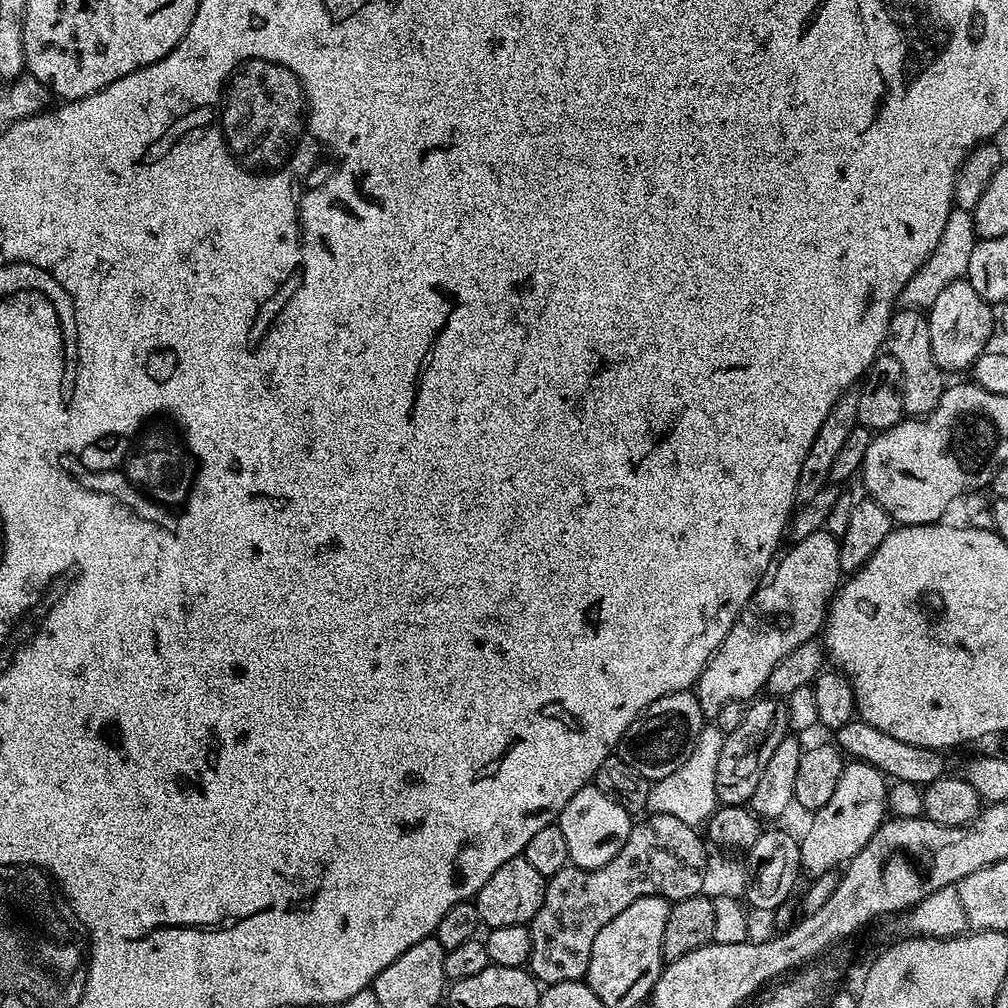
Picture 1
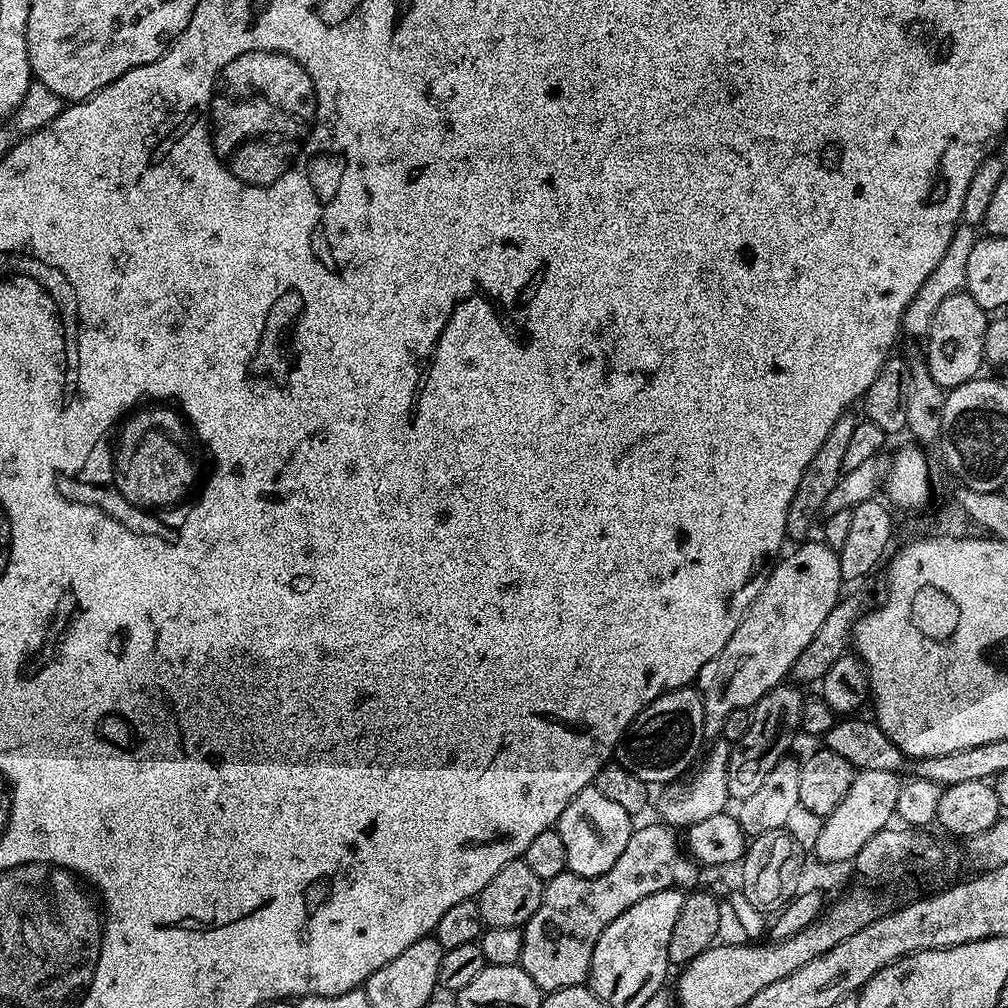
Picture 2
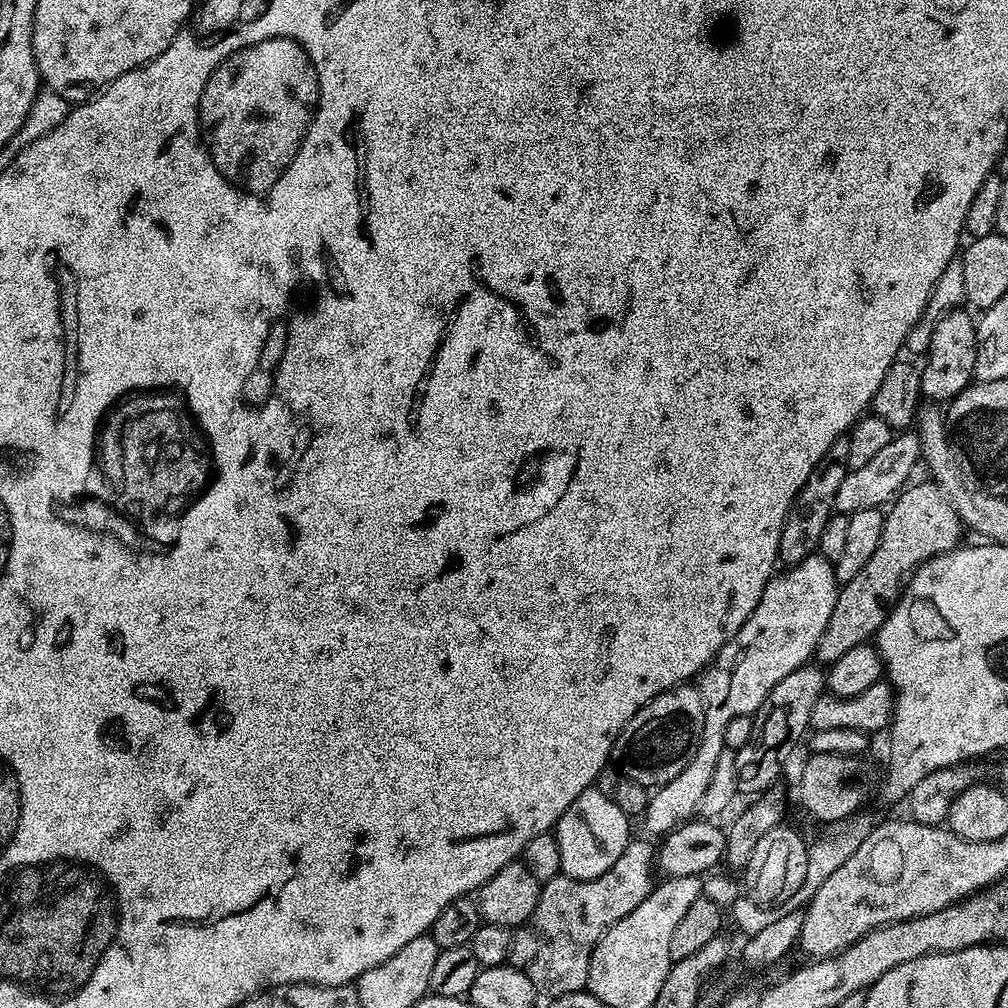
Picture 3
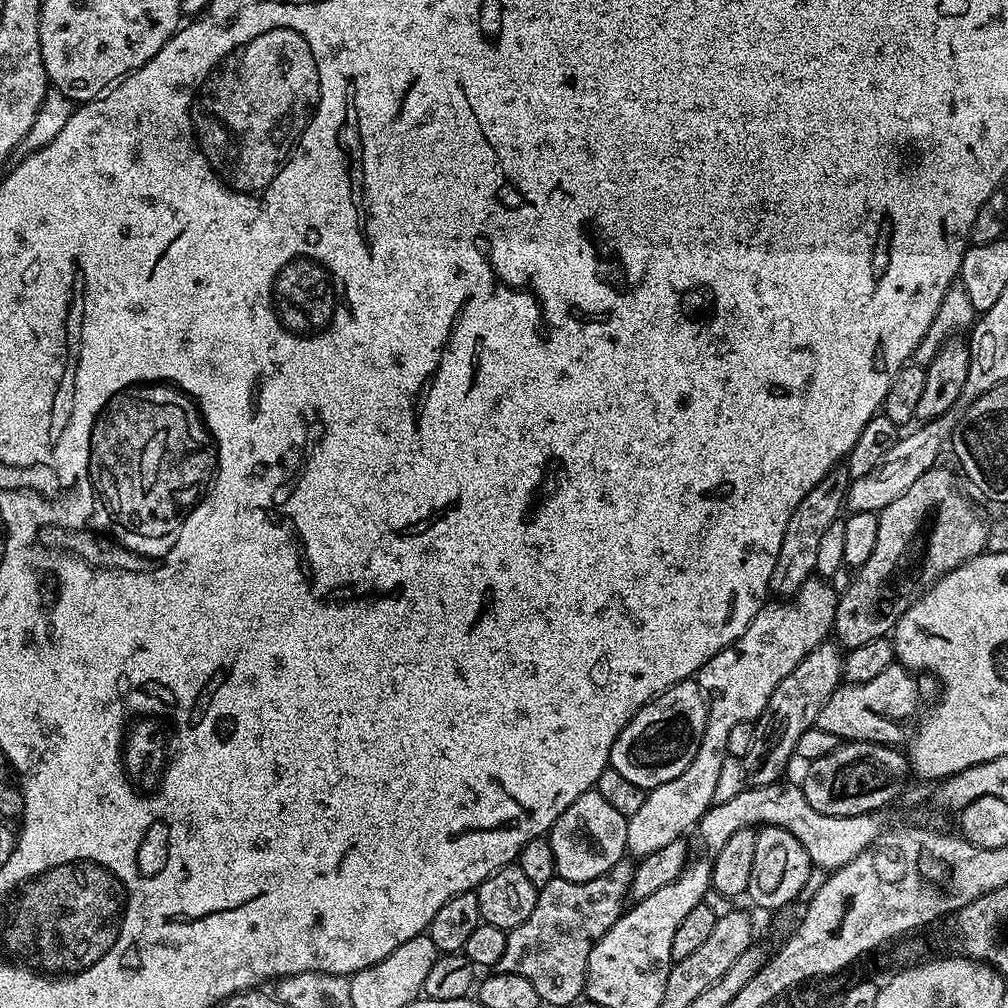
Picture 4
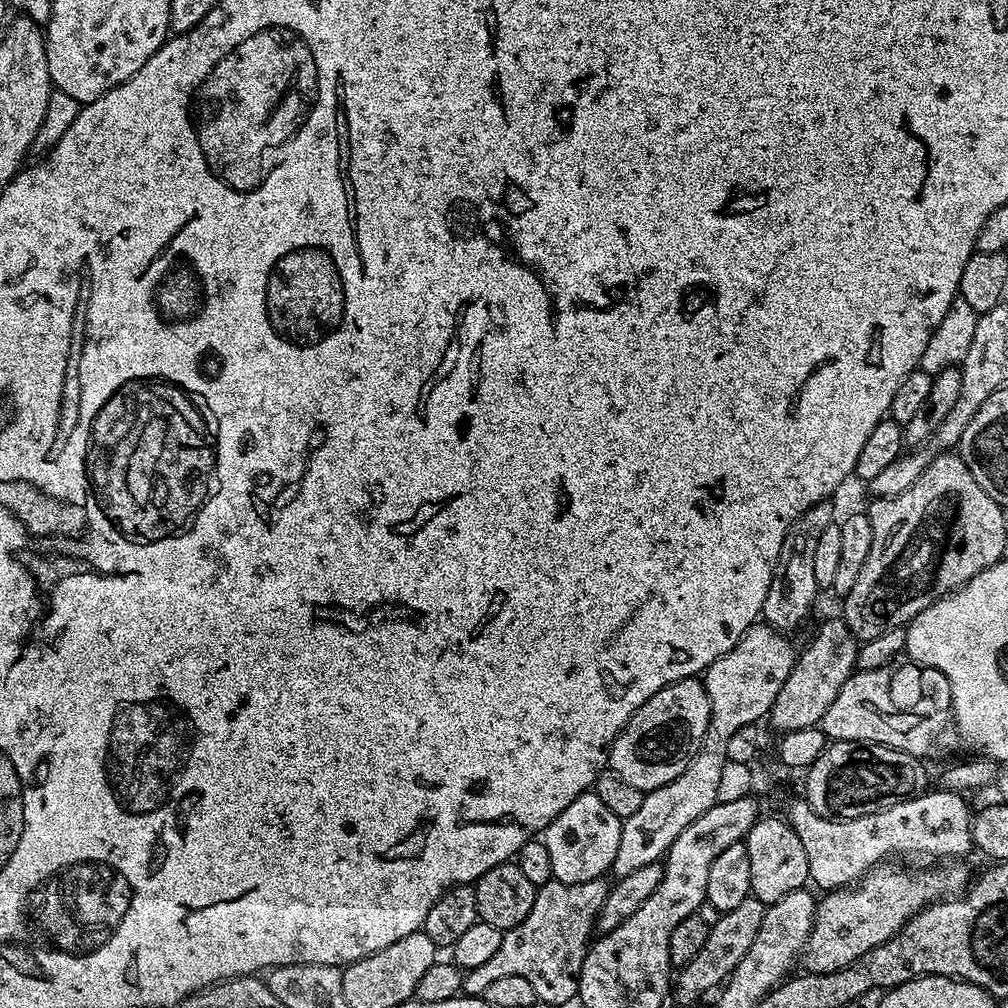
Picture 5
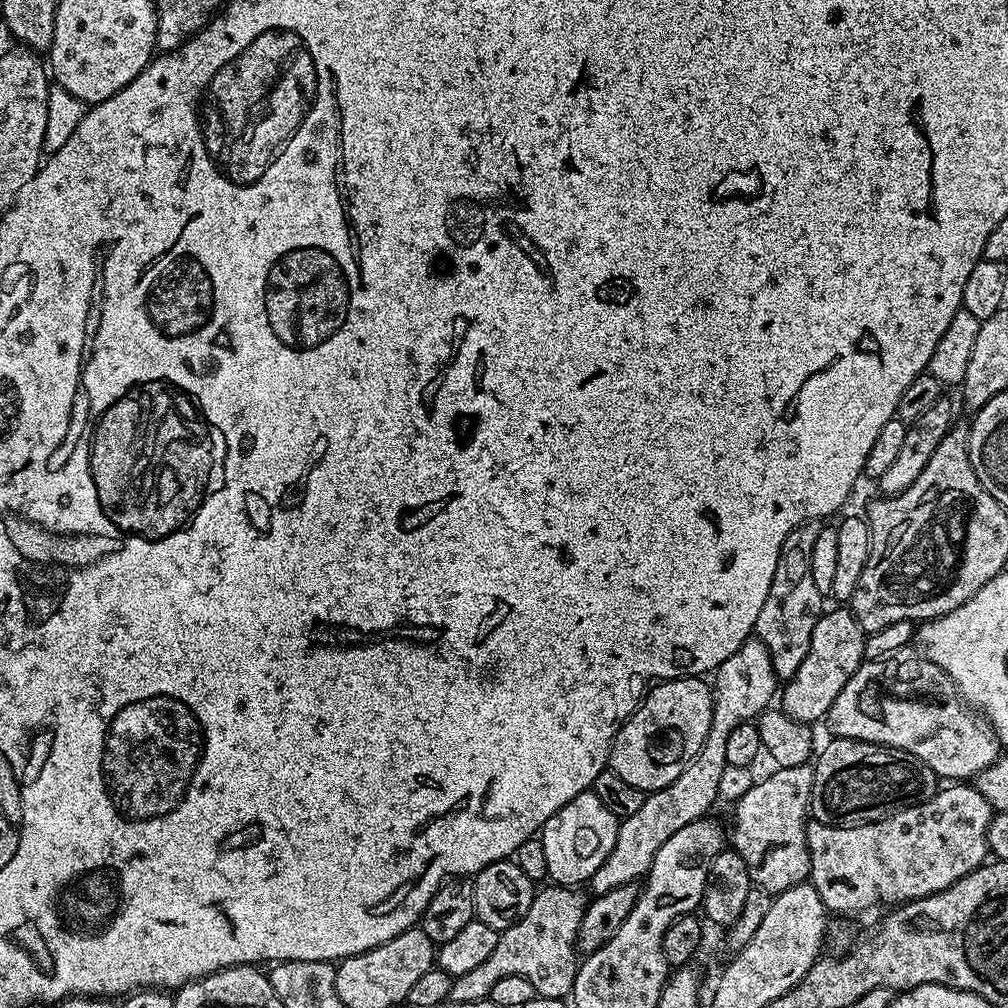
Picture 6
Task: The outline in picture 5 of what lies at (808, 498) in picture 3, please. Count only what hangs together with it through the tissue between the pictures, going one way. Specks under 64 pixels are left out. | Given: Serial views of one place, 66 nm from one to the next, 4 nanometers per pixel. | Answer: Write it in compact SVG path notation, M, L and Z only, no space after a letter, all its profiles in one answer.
M831 503L815 504L805 510L799 518L792 523L786 538L782 538L782 550L778 550L778 562L774 566L774 574L770 578L770 590L766 590L766 602L762 620L765 624L772 625L777 632L785 634L791 633L791 628L796 628L808 616L808 611L812 608L812 603L816 600L818 589L814 578L814 549L818 546L818 538L826 531L826 526L834 523Z

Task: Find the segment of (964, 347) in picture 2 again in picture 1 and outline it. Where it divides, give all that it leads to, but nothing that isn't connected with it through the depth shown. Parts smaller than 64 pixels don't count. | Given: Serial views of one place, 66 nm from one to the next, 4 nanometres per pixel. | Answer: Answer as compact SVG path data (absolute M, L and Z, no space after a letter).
M967 278L950 282L938 298L934 298L926 312L930 326L930 350L934 350L934 362L945 373L971 369L976 359L989 347L988 339L994 328L994 308L970 286Z

